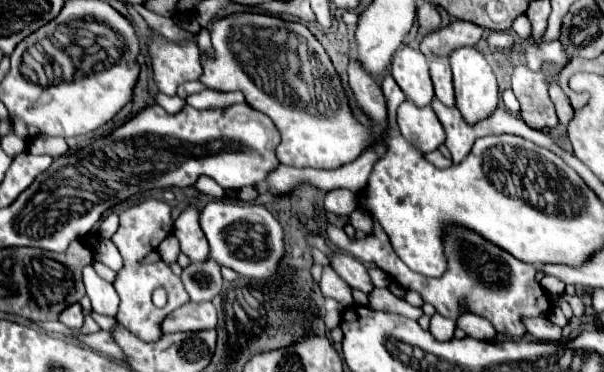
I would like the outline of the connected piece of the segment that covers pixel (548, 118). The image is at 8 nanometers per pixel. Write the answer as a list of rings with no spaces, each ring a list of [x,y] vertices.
[[[545,62],[537,72],[529,70],[529,66],[517,66],[513,72],[513,92],[521,102],[523,120],[531,128],[555,128],[559,124],[549,98],[549,64],[551,62]]]

